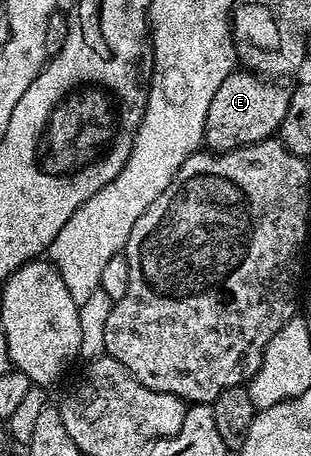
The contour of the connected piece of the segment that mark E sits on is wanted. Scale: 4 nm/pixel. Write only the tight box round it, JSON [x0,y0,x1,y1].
[203,68,291,152]

